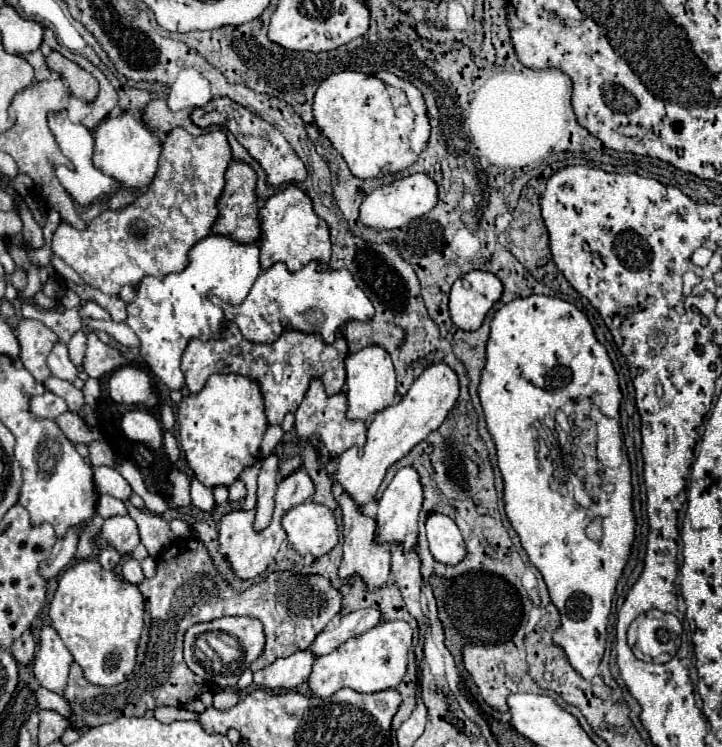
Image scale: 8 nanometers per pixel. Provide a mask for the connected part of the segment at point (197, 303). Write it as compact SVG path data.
M210 234L190 250L190 264L182 273L169 274L162 280L146 276L136 286L136 298L128 304L126 324L140 338L140 354L144 362L148 362L152 372L170 390L178 390L184 386L180 358L188 340L210 340L220 336L225 321L224 313L222 308L210 302L208 297L218 296L222 302L234 306L244 302L260 270L262 268L258 244L240 246L240 242L224 238L224 234Z

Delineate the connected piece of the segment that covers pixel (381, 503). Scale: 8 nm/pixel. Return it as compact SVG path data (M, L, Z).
M414 466L400 468L392 478L392 482L388 484L388 488L384 490L382 498L378 500L378 514L376 514L378 542L402 544L404 552L414 548L418 540L418 514L422 510L422 504L424 504L424 490L420 484L418 470Z

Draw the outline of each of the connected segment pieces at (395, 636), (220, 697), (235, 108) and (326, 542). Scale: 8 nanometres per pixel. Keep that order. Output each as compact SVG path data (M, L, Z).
M382 620L372 630L350 638L334 652L318 656L312 666L308 684L318 698L330 698L340 688L352 688L356 692L382 692L398 688L404 682L408 670L408 652L412 648L412 628L404 620Z
M228 686L228 688L224 688L224 692L216 692L216 694L214 694L214 706L216 706L218 710L232 708L232 706L238 704L238 700L240 700L240 690L238 690L238 686Z
M214 98L208 102L208 106L192 110L190 118L200 128L226 126L238 138L238 142L262 164L262 168L268 174L268 184L272 184L272 186L280 186L280 184L288 184L288 182L298 184L306 178L304 162L300 162L298 154L292 150L292 146L280 134L280 130L276 130L276 126L272 126L270 122L264 122L260 116L252 114L250 110L244 110L244 106L232 102L230 98Z
M312 500L290 508L282 518L282 526L292 548L302 556L312 552L318 558L338 544L338 524L334 512Z

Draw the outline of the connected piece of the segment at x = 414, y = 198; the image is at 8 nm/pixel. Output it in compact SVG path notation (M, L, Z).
M416 172L404 178L394 180L392 184L384 184L380 188L376 188L372 194L368 194L360 206L360 220L366 226L372 228L400 228L404 224L408 224L414 218L424 216L426 212L430 212L434 206L438 204L438 186L436 182L424 174L424 172Z

